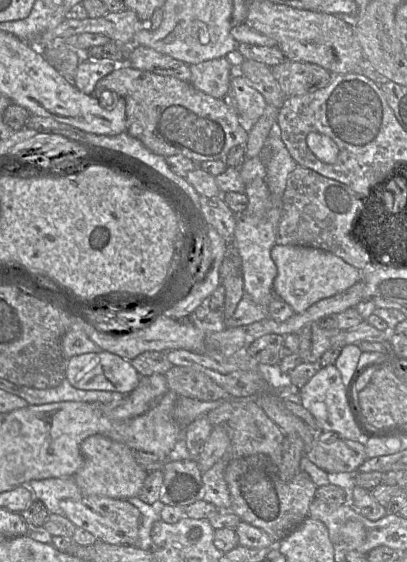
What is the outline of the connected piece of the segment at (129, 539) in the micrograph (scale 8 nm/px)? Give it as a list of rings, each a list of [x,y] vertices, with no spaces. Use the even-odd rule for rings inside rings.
[[[83,496],[80,500],[64,499],[60,502],[65,517],[76,527],[91,533],[98,541],[123,546],[134,546],[141,524],[140,511],[127,500],[100,496]]]

